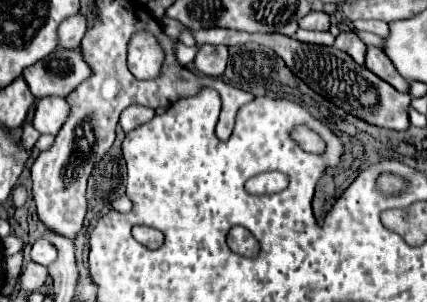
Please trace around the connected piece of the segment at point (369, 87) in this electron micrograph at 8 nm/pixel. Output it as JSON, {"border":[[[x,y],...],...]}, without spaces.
{"border":[[[188,29],[196,43],[210,43],[210,45],[244,45],[248,41],[268,45],[272,51],[276,51],[278,57],[284,59],[286,67],[302,79],[310,89],[322,93],[328,101],[344,109],[346,113],[364,119],[370,125],[392,129],[392,131],[406,131],[410,127],[408,121],[408,105],[410,105],[410,95],[400,93],[394,87],[390,87],[386,81],[382,81],[378,75],[374,75],[370,69],[364,65],[358,65],[348,53],[336,49],[336,47],[324,47],[324,45],[308,45],[300,43],[292,37],[270,33],[270,35],[258,35],[258,33],[244,33],[244,31],[234,31],[234,29]]]}

